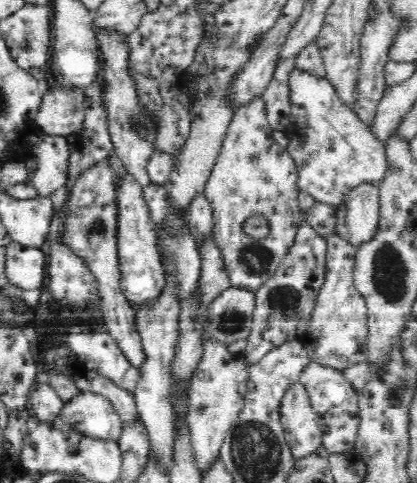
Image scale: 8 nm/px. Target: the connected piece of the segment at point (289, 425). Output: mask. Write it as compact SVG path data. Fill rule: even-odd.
M300 381L294 383L281 402L281 425L294 459L308 457L323 444L316 419L317 414L304 384Z

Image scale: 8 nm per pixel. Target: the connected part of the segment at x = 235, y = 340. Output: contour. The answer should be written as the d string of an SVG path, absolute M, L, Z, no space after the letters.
M230 287L210 303L203 337L228 344L228 351L243 355L251 331L255 293Z

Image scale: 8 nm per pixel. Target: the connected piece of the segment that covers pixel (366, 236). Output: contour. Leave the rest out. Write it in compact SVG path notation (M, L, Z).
M360 184L348 192L342 204L336 207L337 235L358 249L360 244L370 242L380 224L379 187Z

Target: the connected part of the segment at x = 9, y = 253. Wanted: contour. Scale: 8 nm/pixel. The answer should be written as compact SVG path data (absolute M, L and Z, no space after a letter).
M12 242L5 247L7 282L30 294L40 289L46 276L46 254L42 249Z

